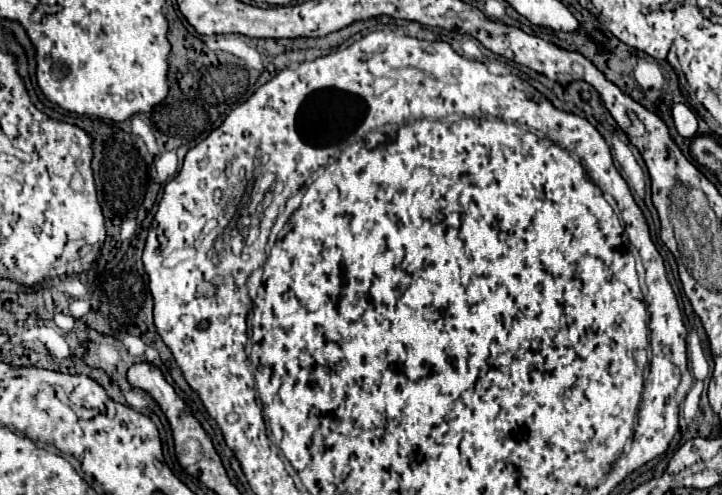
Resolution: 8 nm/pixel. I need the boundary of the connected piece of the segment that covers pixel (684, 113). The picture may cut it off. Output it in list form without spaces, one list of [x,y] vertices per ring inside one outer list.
[[[674,104],[672,116],[674,116],[674,124],[676,124],[676,130],[680,136],[692,138],[696,134],[698,120],[696,120],[696,114],[686,104]]]

